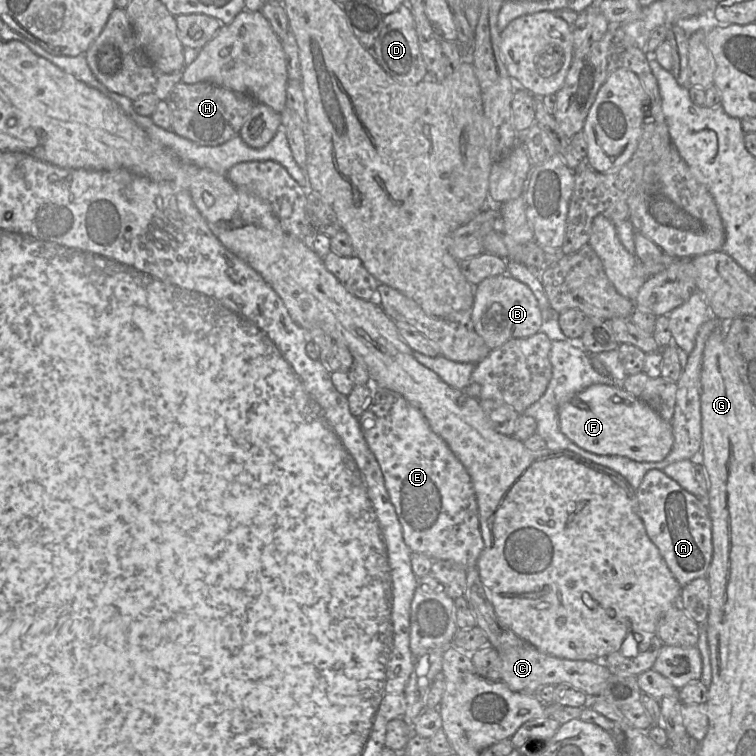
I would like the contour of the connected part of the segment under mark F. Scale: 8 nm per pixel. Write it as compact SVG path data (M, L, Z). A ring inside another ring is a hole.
M593 384L585 388L559 407L558 416L565 436L598 455L659 462L669 454L674 443L671 423L663 420L647 403L616 385Z

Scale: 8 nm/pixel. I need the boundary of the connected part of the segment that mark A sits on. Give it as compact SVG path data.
M659 469L645 474L636 496L646 533L681 587L696 578L706 577L713 555L708 507Z

